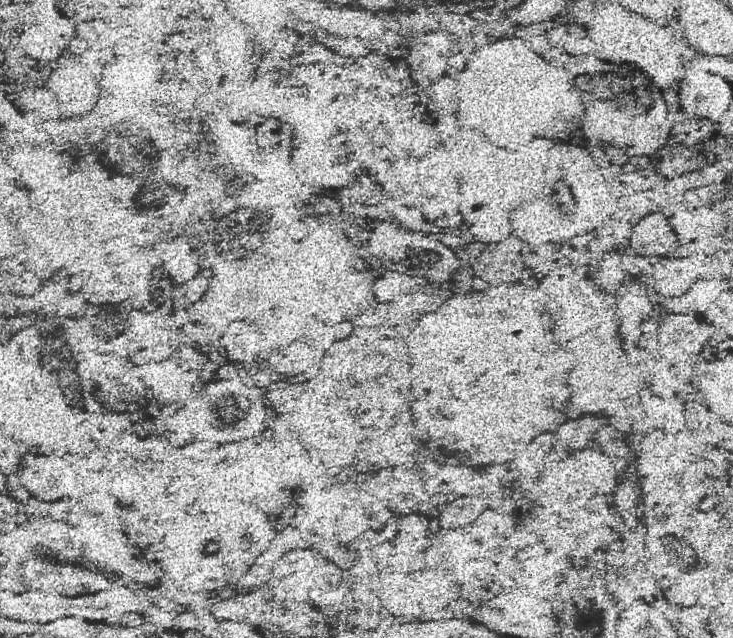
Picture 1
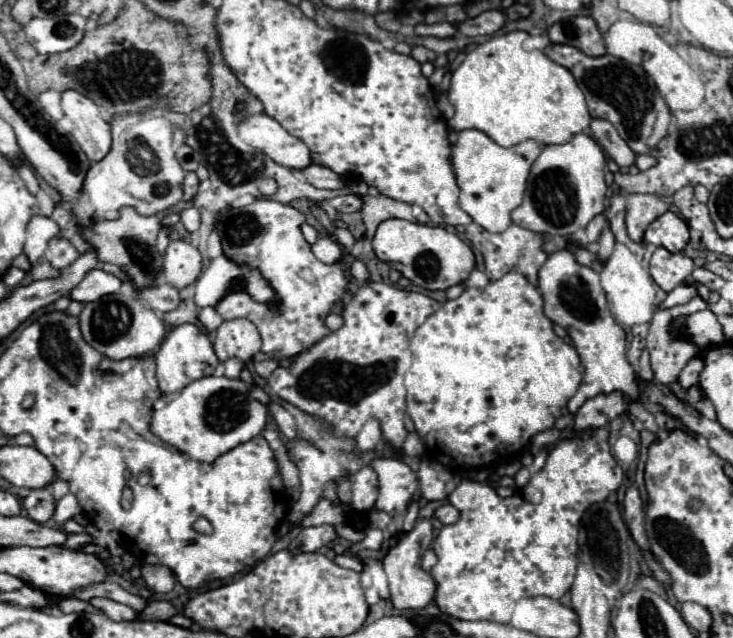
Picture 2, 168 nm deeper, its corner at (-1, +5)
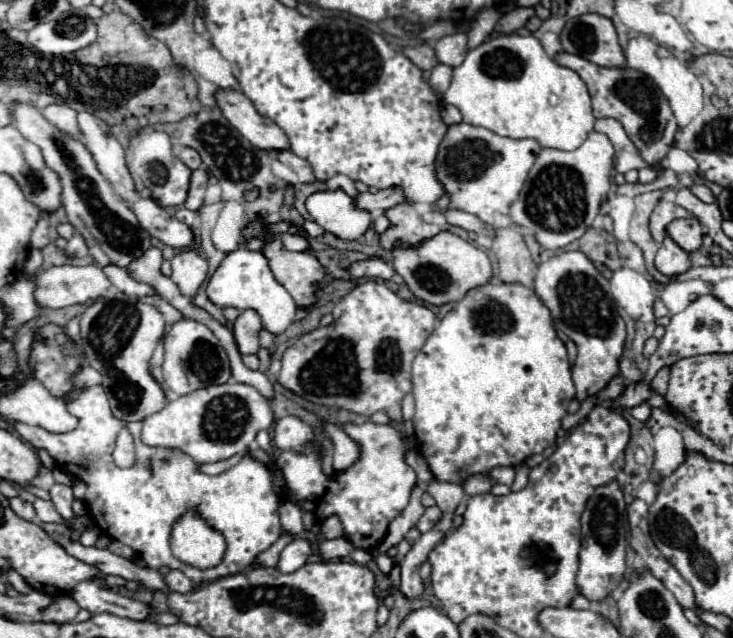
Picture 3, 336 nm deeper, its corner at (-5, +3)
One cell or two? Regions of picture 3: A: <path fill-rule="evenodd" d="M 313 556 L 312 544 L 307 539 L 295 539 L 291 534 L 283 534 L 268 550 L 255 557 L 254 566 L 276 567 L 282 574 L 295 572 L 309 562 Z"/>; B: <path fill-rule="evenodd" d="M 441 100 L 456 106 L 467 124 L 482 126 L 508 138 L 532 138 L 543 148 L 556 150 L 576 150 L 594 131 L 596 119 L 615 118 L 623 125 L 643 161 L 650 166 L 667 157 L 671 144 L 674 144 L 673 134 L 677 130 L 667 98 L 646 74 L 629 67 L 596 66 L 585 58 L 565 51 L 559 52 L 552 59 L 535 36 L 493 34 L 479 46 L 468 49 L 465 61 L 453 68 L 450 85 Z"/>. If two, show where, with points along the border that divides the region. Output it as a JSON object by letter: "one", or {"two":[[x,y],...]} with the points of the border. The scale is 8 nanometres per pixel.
{"A":{"two":[[294,538],[282,548],[275,563],[276,566]]},"B":{"two":[[551,59],[572,69],[580,77],[587,88],[592,115],[595,119]]}}

